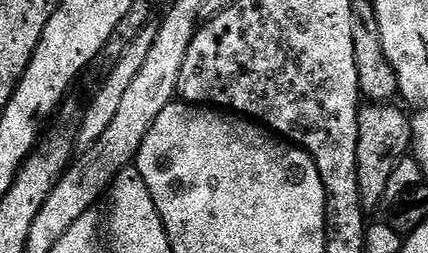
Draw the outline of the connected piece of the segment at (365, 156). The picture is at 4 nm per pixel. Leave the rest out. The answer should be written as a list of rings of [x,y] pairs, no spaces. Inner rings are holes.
[[[370,103],[359,113],[358,189],[360,202],[372,211],[384,201],[387,180],[400,157],[411,148],[412,122],[408,115],[390,103]]]

